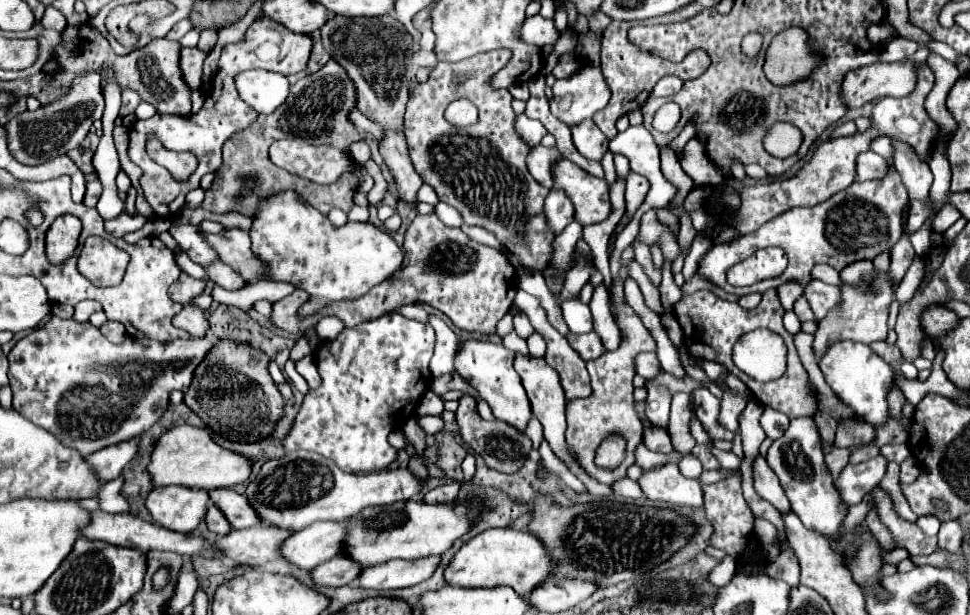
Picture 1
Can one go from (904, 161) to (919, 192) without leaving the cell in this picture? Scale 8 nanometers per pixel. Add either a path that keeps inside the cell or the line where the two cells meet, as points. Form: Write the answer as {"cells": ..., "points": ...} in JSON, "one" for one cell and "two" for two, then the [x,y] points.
{"cells":"one","points":[[911,177]]}

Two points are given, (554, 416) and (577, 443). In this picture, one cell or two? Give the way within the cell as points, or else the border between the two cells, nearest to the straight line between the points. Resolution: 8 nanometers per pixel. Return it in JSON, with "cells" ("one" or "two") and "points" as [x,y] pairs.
{"cells":"two","points":[[567,400],[565,408],[567,421],[565,440],[568,451],[570,451],[571,456],[578,463],[579,468],[583,470]]}

